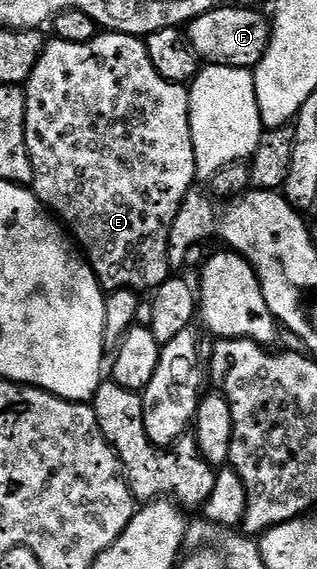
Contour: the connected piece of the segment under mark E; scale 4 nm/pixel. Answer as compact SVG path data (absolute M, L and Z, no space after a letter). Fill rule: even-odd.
M111 31L97 32L94 39L86 43L70 43L52 39L45 44L38 63L30 71L24 90L24 146L28 148L28 158L32 164L32 184L30 186L40 204L47 207L58 218L65 230L74 238L94 275L105 290L131 289L133 291L154 291L170 276L168 264L168 232L172 230L174 219L186 199L186 195L194 188L197 180L194 163L194 143L190 135L190 99L188 89L173 81L162 79L158 71L154 71L154 63L150 63L148 46L141 38L132 37L128 33Z

